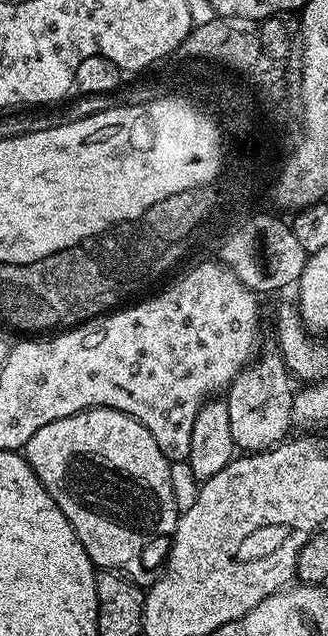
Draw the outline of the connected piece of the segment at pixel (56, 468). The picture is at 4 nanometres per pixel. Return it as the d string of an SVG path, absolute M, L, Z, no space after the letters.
M87 409L66 419L54 419L46 427L38 427L22 450L34 475L46 487L50 499L58 503L62 515L70 519L86 555L93 565L104 571L128 571L140 561L151 537L171 535L181 511L175 505L170 483L170 462L158 447L154 435L142 427L135 417L117 409Z

